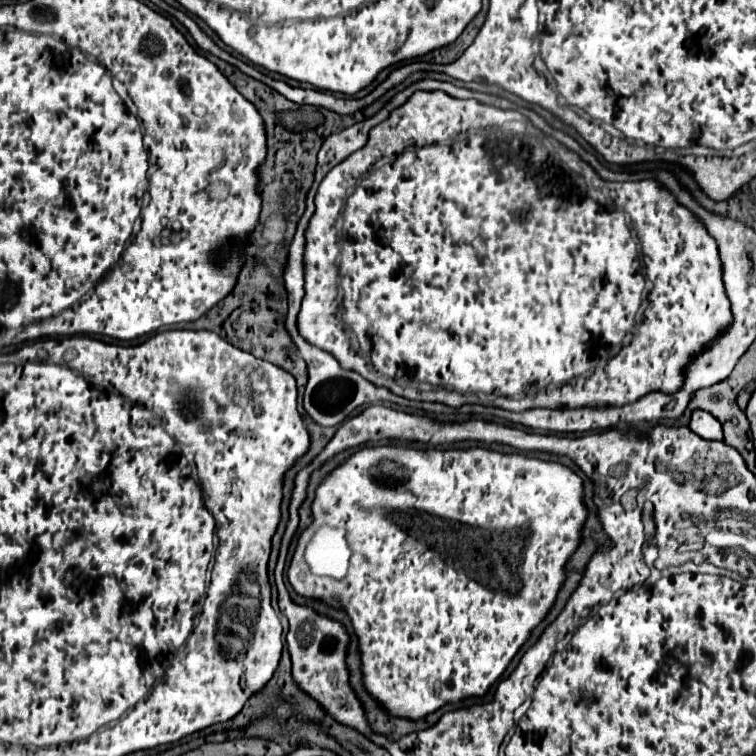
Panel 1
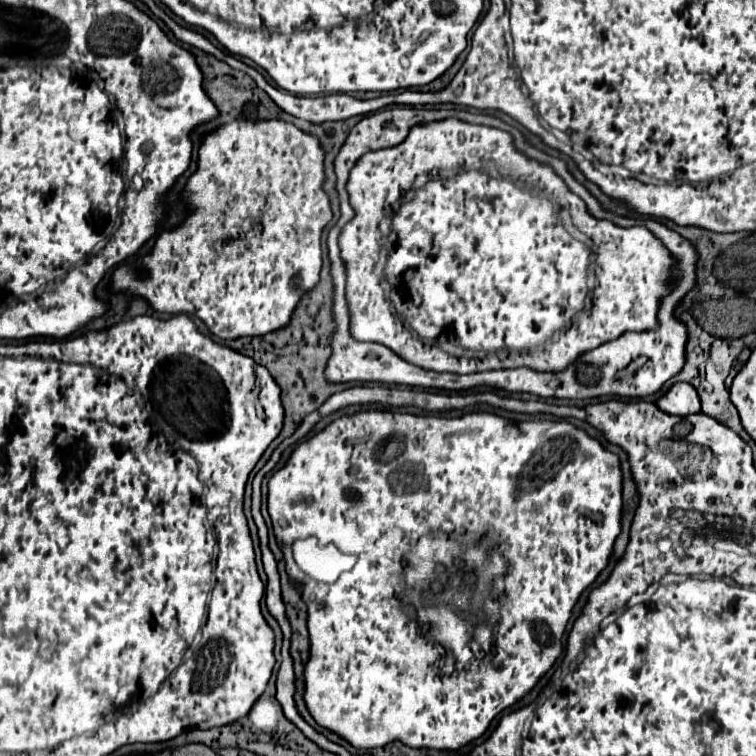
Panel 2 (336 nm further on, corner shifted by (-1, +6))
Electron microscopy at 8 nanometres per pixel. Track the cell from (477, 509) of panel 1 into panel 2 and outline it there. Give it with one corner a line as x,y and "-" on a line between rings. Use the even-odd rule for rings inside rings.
366,410
366,412
356,412
356,414
350,414
350,416
342,416
342,418
336,418
336,420
332,420
332,422
330,422
330,424
328,424
328,426
326,426
326,428
324,428
324,430
322,430
322,432
318,432
318,434
316,434
316,436
312,436
312,438
308,438
308,440
306,440
306,442
302,442
302,444
300,444
300,446
296,446
296,448
294,448
294,452
292,452
292,454
290,454
290,458
288,458
288,460
286,460
286,464
284,464
284,466
282,466
282,468
280,468
280,470
276,470
276,472
274,472
274,474
272,474
272,478
270,478
270,480
268,480
268,514
270,514
270,520
272,520
272,528
274,528
274,536
276,536
276,542
278,542
278,546
280,546
280,550
282,550
282,552
284,552
284,560
286,560
286,572
288,572
288,576
290,576
290,578
294,578
294,580
296,580
296,582
300,582
300,584
302,584
302,600
304,600
304,602
306,602
306,606
308,606
308,634
310,634
310,658
308,658
308,662
306,662
306,666
304,666
304,702
306,702
306,708
308,708
308,712
310,712
310,716
312,716
312,718
314,718
314,720
316,720
316,724
318,724
318,726
322,726
322,728
326,728
326,730
330,730
330,732
334,732
334,734
338,734
338,736
340,736
340,738
344,738
344,740
346,740
346,742
350,742
350,744
352,744
352,746
354,746
354,748
358,748
358,750
372,750
372,748
382,748
382,746
386,746
386,744
390,744
390,742
394,742
394,740
400,740
400,742
402,742
402,744
406,744
406,746
410,746
410,748
418,748
418,750
422,750
422,748
428,748
428,750
446,750
446,752
458,752
458,750
460,750
460,748
462,748
462,746
466,746
466,744
470,744
470,742
472,742
472,740
476,740
476,738
480,738
480,736
482,736
482,734
484,734
484,732
486,732
486,730
488,730
488,726
490,726
490,722
492,722
492,720
494,720
494,718
496,718
496,716
498,716
498,714
500,714
500,712
504,712
504,710
506,710
506,708
510,708
510,706
514,706
514,704
516,704
516,702
518,702
518,700
522,700
522,698
524,698
524,696
526,696
526,694
528,694
528,692
530,692
530,690
532,690
532,688
534,688
534,686
536,686
536,684
538,684
538,680
540,680
540,678
542,678
542,676
544,676
544,674
546,674
546,672
548,672
548,670
550,670
550,668
552,668
552,666
554,666
554,662
556,662
556,660
558,660
558,656
560,656
560,654
562,654
562,648
564,648
564,644
562,644
562,636
564,636
564,630
566,630
566,624
568,624
568,620
570,620
570,616
572,616
572,610
574,610
574,606
576,606
576,602
578,602
578,598
580,598
580,594
582,594
582,592
584,592
584,590
586,590
586,588
588,588
588,586
590,586
590,584
592,584
592,582
594,582
594,580
596,580
596,578
598,578
598,574
600,574
600,572
602,572
602,570
604,570
604,568
606,568
606,566
608,566
608,560
610,560
610,558
612,558
612,552
614,552
614,542
616,542
616,538
618,538
618,536
620,536
620,530
622,530
622,470
620,470
620,458
618,458
618,456
616,456
616,454
612,454
612,452
608,452
608,450
606,450
606,448
604,448
604,446
602,446
602,444
600,444
600,442
598,442
598,440
596,440
596,438
592,438
592,436
588,436
588,434
586,434
586,432
584,432
584,430
580,430
580,428
576,428
576,426
574,426
574,424
570,424
570,422
566,422
566,420
526,420
526,422
512,422
512,420
508,420
508,418
502,418
502,416
496,416
496,414
490,414
490,412
470,412
470,414
464,414
464,416
460,416
460,418
442,418
442,416
414,416
414,414
408,414
408,412
394,412
394,410
-
552,446
554,446
554,460
552,460
-
488,496
490,496
490,498
488,498
-
460,530
466,530
466,532
486,532
486,534
492,534
492,536
496,536
496,538
500,538
500,540
502,540
502,544
500,544
500,548
498,548
498,550
500,550
500,554
502,554
502,556
504,556
504,558
506,558
506,560
508,560
508,564
510,564
510,572
508,572
508,574
506,574
506,576
504,576
504,578
500,578
500,580
498,580
498,582
496,582
496,588
498,588
498,590
500,590
500,592
508,592
508,598
506,598
506,606
504,606
504,608
502,608
502,606
503,606
503,605
504,605
504,601
502,601
502,600
496,600
496,599
492,599
492,597
491,597
491,595
490,595
490,592
491,592
491,588
492,588
492,586
491,586
491,585
492,585
492,581
495,581
495,580
496,580
496,578
498,578
498,577
499,577
499,576
500,576
500,575
501,575
501,574
504,574
504,573
506,573
506,572
507,572
507,571
508,571
508,564
507,564
507,562
506,562
506,561
505,561
505,560
504,560
504,559
503,559
503,558
502,558
502,557
501,557
501,556
500,556
500,555
499,555
499,554
498,554
498,553
497,553
497,551
495,551
495,550
494,550
494,551
493,551
493,552
492,552
492,553
491,553
491,555
490,555
490,556
491,556
491,557
490,557
490,559
489,559
489,560
488,560
488,561
487,561
487,563
485,563
485,564
483,564
483,552
482,552
482,551
483,551
483,547
481,547
481,548
474,548
474,549
469,549
469,550
467,550
467,551
466,551
466,552
465,552
465,562
466,562
466,564
467,564
467,565
475,565
475,566
476,566
476,568
477,568
477,571
478,571
478,573
477,573
477,574
469,574
469,575
467,575
467,576
460,576
460,575
458,575
458,574
455,574
455,573
453,573
453,576
452,576
452,575
451,575
451,573
450,573
450,575
449,575
449,576
448,576
448,577
447,577
447,579
446,579
446,580
445,580
445,581
444,581
444,582
440,582
440,581
439,581
439,580
435,580
435,581
433,581
433,580
434,580
434,579
435,579
435,578
436,578
436,574
435,574
435,572
434,572
434,568
435,568
435,571
436,571
436,573
437,573
437,574
440,574
440,573
441,573
441,572
442,572
442,571
443,571
443,568
441,568
441,567
439,567
439,566
438,566
438,564
437,564
437,565
436,565
436,563
438,563
438,562
439,562
439,560
440,560
440,561
441,561
441,559
442,559
442,564
444,564
444,565
446,565
446,566
447,566
447,567
450,567
450,571
451,571
451,570
452,570
452,569
454,569
454,566
453,566
453,562
454,562
454,565
455,565
455,566
456,566
456,567
461,567
461,566
463,566
463,564
462,564
462,562
461,562
461,561
460,561
460,560
459,560
459,559
456,559
456,558
457,558
457,557
458,557
458,558
463,558
463,556
462,556
462,555
463,555
463,553
464,553
464,550
459,550
459,549
464,549
464,548
465,548
465,544
466,544
466,543
468,543
468,542
469,542
469,541
470,541
470,540
472,540
472,541
473,541
473,542
475,542
475,541
476,541
476,542
477,542
477,543
480,543
480,544
481,544
481,543
482,543
482,542
484,542
484,548
485,548
485,550
489,550
489,541
487,541
487,540
484,540
484,539
480,539
480,540
479,540
479,539
476,539
476,537
470,537
470,535
467,535
467,534
461,534
461,535
458,535
458,536
457,536
457,537
456,537
456,538
455,538
455,539
454,539
454,540
448,540
448,539
447,539
447,538
445,538
445,537
440,537
440,536
436,536
436,537
433,537
433,536
432,536
432,535
431,535
431,536
427,536
427,535
425,535
425,536
422,536
422,534
442,534
442,536
450,536
450,534
454,534
454,532
460,532
-
308,536
309,536
309,537
308,537
-
315,536
316,536
316,537
315,537
-
418,536
422,536
422,537
421,537
421,538
420,538
420,539
419,539
419,540
418,540
-
300,538
306,538
306,539
300,539
-
318,538
320,538
320,539
318,539
-
296,540
297,540
297,541
296,541
-
416,540
418,540
418,542
417,542
417,544
416,544
-
292,544
293,544
293,545
292,545
-
410,544
416,544
416,545
415,545
415,547
414,547
414,548
413,548
413,549
412,549
412,550
411,550
411,551
410,551
410,552
408,552
408,553
406,553
406,554
404,554
404,556
403,556
403,560
407,560
407,561
408,561
408,562
409,562
409,563
411,563
411,565
412,565
412,568
411,568
411,569
410,569
410,570
409,570
409,571
408,571
408,574
409,574
409,577
408,577
408,579
411,579
411,583
408,583
408,585
405,585
405,587
404,587
404,588
403,588
403,590
402,590
402,584
404,584
404,566
402,566
402,552
404,552
404,550
408,550
408,548
410,548
-
292,548
293,548
293,554
294,554
294,558
292,558
-
294,559
295,559
295,561
296,561
296,562
294,562
-
296,563
297,563
297,564
298,564
298,565
299,565
299,566
300,566
300,568
301,568
301,569
302,569
302,570
303,570
303,571
304,571
304,572
306,572
306,574
308,574
308,576
310,576
310,577
312,577
312,578
313,578
313,579
315,579
315,580
317,580
317,581
321,581
321,582
314,582
314,580
310,580
310,578
308,578
308,576
306,576
306,574
304,574
304,572
302,572
302,570
298,570
298,566
296,566
-
435,565
436,565
436,566
435,566
-
477,575
478,575
478,576
477,576
-
431,581
433,581
433,582
432,582
432,583
430,583
430,584
429,584
429,585
428,585
428,582
431,582
-
322,582
325,582
325,583
329,583
329,584
322,584
-
333,583
334,583
334,584
333,584
-
426,584
427,584
427,585
428,585
428,586
427,586
427,587
425,587
425,588
424,588
424,591
423,591
423,590
422,590
422,589
421,589
421,588
420,588
420,587
424,587
424,586
425,586
425,585
426,585
-
476,584
477,584
477,590
476,590
-
400,590
402,590
402,594
401,594
401,595
400,595
400,597
399,597
399,598
400,598
400,600
401,600
401,601
402,601
402,602
403,602
403,603
404,603
404,604
405,604
405,605
409,605
409,604
412,604
412,605
414,605
414,606
415,606
415,607
420,607
420,606
421,606
421,601
422,601
422,606
423,606
423,607
425,607
425,608
427,608
427,609
418,609
418,610
417,610
417,617
418,617
418,620
419,620
419,621
420,621
420,622
421,622
421,623
422,623
422,624
423,624
423,626
424,626
424,627
425,627
425,628
427,628
427,629
428,629
428,631
429,631
429,630
430,630
430,631
431,631
431,633
432,633
432,636
433,636
433,638
434,638
434,639
435,639
435,641
436,641
436,642
437,642
437,643
440,643
440,644
443,644
443,645
445,645
445,646
446,646
446,648
448,648
448,649
449,649
449,650
450,650
450,651
451,651
451,652
452,652
452,655
453,655
453,657
454,657
454,660
455,660
455,667
456,667
456,668
458,668
458,669
462,669
462,668
464,668
464,667
465,667
465,666
466,666
466,665
467,665
467,663
468,663
468,662
469,662
469,661
470,661
470,660
471,660
471,659
472,659
472,658
473,658
473,653
472,653
472,651
471,651
471,649
470,649
470,647
469,647
469,640
470,640
470,635
471,635
471,632
472,632
472,630
474,630
474,628
476,628
476,626
478,626
478,624
480,624
480,619
481,619
481,620
482,620
482,624
481,624
481,626
479,626
479,627
478,627
478,628
477,628
477,629
476,629
476,630
475,630
475,635
474,635
474,636
475,636
475,638
476,638
476,639
477,639
477,640
478,640
478,642
479,642
479,644
472,644
472,650
474,650
474,654
476,654
476,658
474,658
474,660
472,660
472,662
470,662
470,670
466,670
466,668
464,668
464,670
460,670
460,672
454,672
454,674
448,674
448,676
442,676
442,674
438,674
438,672
436,672
436,670
434,670
434,668
430,668
430,666
434,666
434,664
438,664
438,662
440,662
440,664
442,664
442,666
452,666
452,664
454,664
454,662
452,662
452,658
442,658
442,654
444,654
444,648
442,648
442,646
436,646
436,644
434,644
434,642
430,642
430,640
424,640
424,636
422,636
422,630
420,630
420,624
418,624
418,622
412,622
412,620
410,620
410,616
414,616
414,610
412,610
412,608
408,608
408,606
402,606
402,604
400,604
400,602
398,602
398,600
396,600
396,598
394,598
394,594
396,594
396,592
400,592
-
474,590
475,590
475,591
474,591
-
425,591
428,591
428,592
430,592
430,593
427,593
427,594
426,594
426,592
425,592
-
425,595
426,595
426,596
425,596
-
423,597
424,597
424,598
423,598
-
422,598
423,598
423,600
422,600
-
474,599
475,599
475,601
477,601
477,602
474,602
-
478,602
479,602
479,603
481,603
481,607
480,607
480,604
478,604
-
429,608
433,608
433,609
429,609
-
444,608
447,608
447,609
444,609
-
451,608
452,608
452,609
451,609
-
480,608
481,608
481,609
480,609
-
501,608
502,608
502,618
500,618
500,610
501,610
-
480,610
481,610
481,611
480,611
-
460,618
462,618
462,620
461,620
461,619
460,619
-
499,618
500,618
500,622
498,622
498,626
496,626
496,632
494,632
494,640
496,640
496,656
494,656
494,662
492,662
492,664
490,664
490,658
492,658
492,656
490,656
490,654
484,654
484,652
482,652
482,648
480,648
480,645
492,645
492,643
493,643
493,629
494,629
494,626
495,626
495,624
496,624
496,622
497,622
497,621
498,621
498,619
499,619
-
436,624
438,624
438,625
437,625
437,626
438,626
438,628
437,628
437,630
436,630
-
471,626
472,626
472,630
471,630
-
480,654
482,654
482,656
480,656

